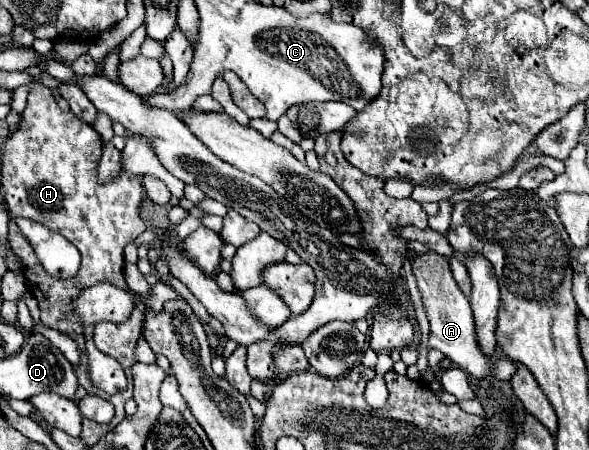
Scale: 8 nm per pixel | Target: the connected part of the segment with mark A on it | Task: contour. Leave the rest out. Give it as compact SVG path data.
M427 251L411 259L411 269L417 279L419 291L423 295L423 307L427 311L427 319L431 325L429 347L439 349L447 359L451 359L455 365L459 365L463 371L471 373L477 379L489 377L489 367L495 363L495 357L485 357L477 345L471 305L469 299L459 291L451 275L449 261L435 251Z

